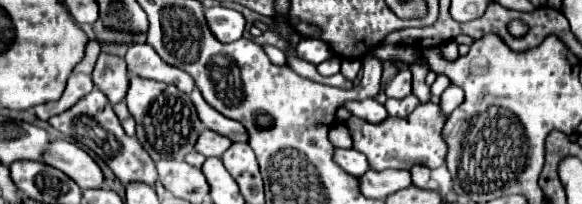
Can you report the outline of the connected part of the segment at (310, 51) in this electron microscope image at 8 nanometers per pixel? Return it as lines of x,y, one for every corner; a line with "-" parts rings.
302,38
300,44
298,44
298,56
304,58
306,62
320,64
320,62
324,62
332,56
332,50
330,50
330,46
322,44
314,38

